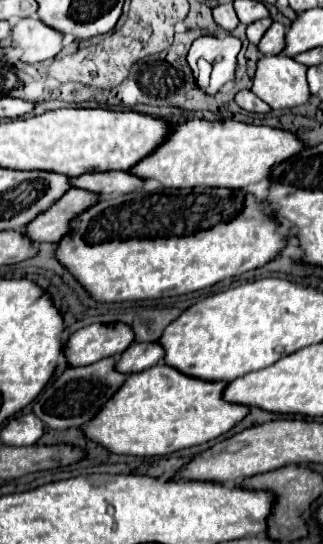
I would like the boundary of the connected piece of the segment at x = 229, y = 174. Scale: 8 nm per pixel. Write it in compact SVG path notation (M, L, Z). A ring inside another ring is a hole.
M188 120L174 126L174 132L168 136L168 140L158 146L146 160L140 160L132 172L140 178L154 178L162 182L166 188L194 188L194 186L222 186L222 188L244 188L250 184L256 184L260 180L270 178L272 166L280 164L280 160L286 160L286 156L296 156L304 148L304 142L288 130L272 128L272 126L254 126L244 124L236 120Z

